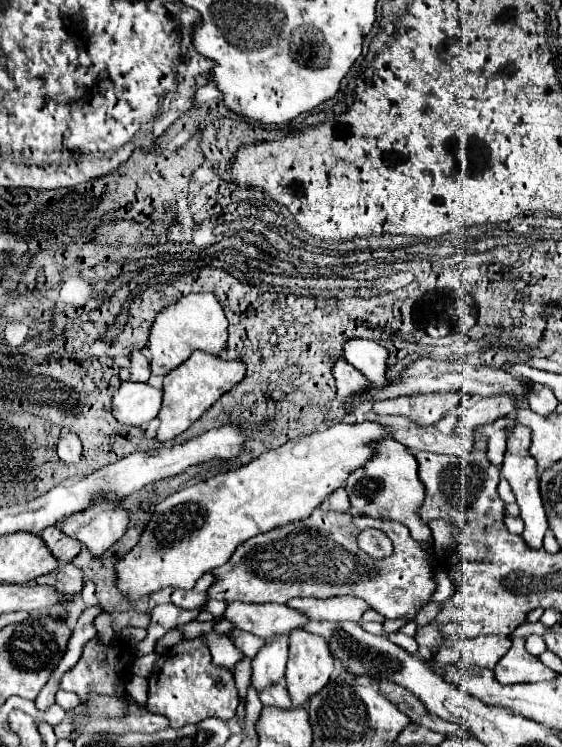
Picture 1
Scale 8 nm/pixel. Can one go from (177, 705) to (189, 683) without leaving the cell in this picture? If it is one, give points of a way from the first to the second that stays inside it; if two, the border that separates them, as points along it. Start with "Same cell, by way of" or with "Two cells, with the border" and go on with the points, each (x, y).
Same cell, by way of (186, 695)

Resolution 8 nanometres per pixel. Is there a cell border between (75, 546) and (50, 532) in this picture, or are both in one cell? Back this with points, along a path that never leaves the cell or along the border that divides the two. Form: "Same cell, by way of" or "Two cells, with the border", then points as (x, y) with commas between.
Same cell, by way of (55, 546)

